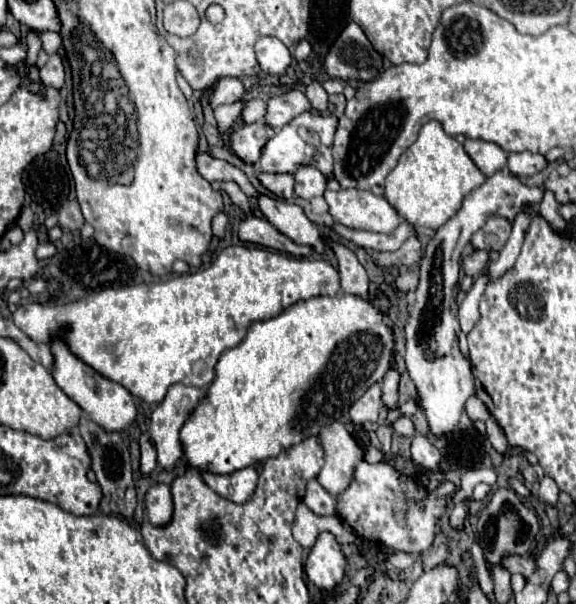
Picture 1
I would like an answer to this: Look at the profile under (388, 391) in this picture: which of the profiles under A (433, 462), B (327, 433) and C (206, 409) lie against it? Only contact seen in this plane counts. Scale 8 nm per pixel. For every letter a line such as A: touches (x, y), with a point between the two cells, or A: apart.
A: apart
B: apart
C: touches (387, 368)

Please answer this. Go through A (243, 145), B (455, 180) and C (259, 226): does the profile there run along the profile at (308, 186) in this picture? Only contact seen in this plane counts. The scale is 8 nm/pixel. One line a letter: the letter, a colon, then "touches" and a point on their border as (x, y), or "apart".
A: apart
B: apart
C: apart

